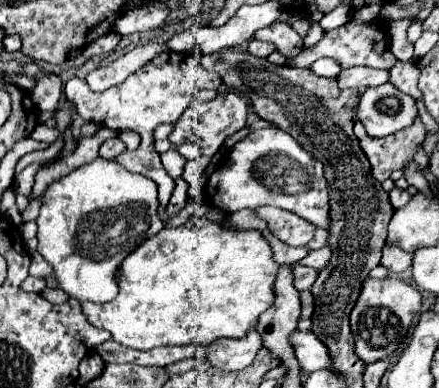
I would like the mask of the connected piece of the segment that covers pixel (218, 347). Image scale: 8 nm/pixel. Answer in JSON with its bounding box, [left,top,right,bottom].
[203,329,261,371]

